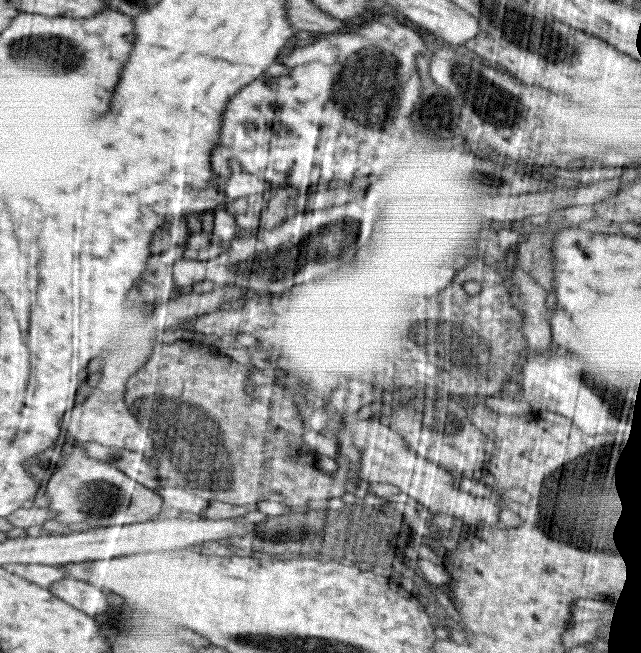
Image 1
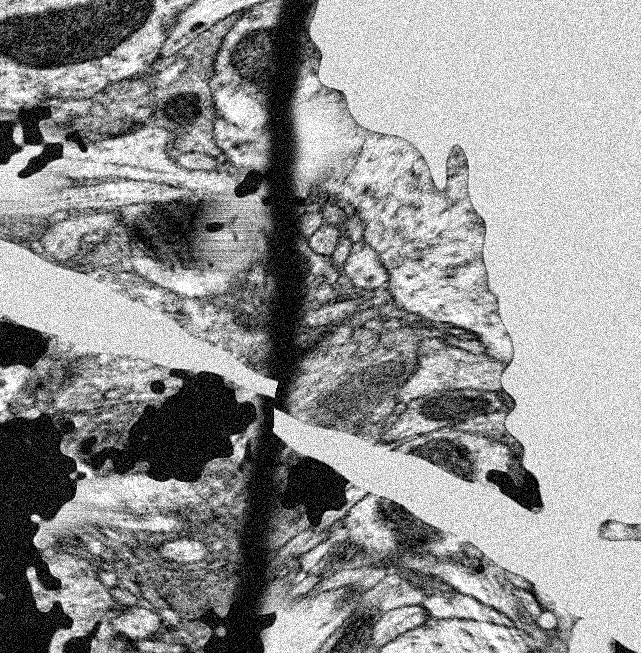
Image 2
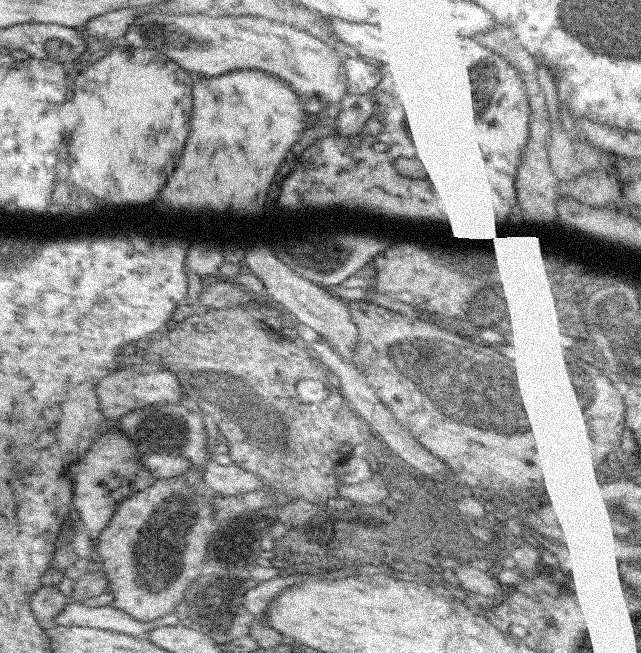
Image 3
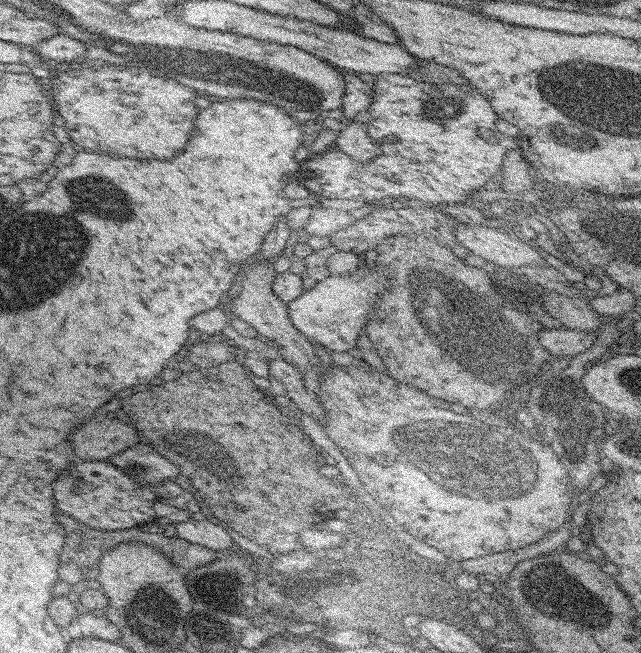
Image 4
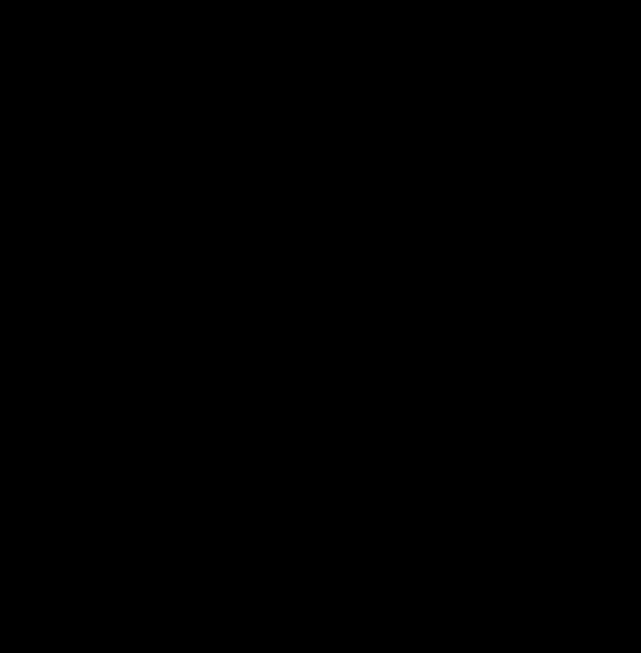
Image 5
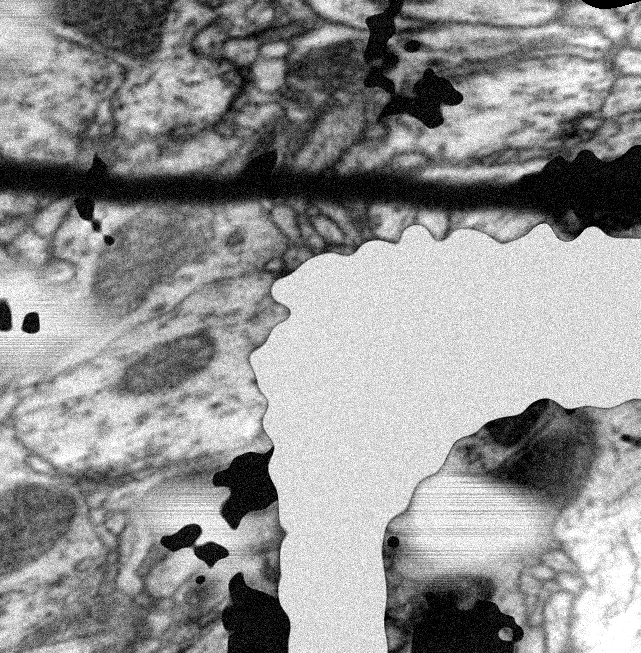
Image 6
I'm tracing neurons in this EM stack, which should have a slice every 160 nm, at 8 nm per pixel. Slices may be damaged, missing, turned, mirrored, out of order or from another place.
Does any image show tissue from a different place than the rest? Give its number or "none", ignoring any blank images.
none

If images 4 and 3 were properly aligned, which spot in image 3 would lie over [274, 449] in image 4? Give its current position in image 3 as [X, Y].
[287, 386]

